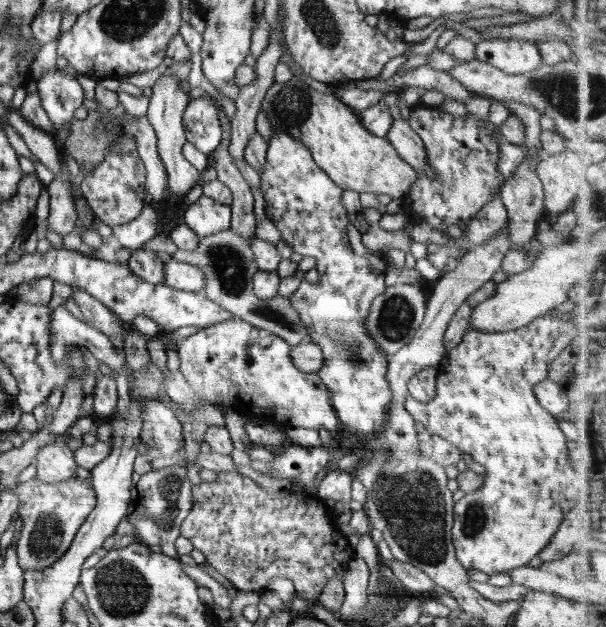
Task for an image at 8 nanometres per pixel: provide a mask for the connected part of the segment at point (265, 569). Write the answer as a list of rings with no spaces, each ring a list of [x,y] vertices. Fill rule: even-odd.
[[[234,471],[218,473],[218,479],[203,481],[192,486],[192,509],[180,525],[180,535],[186,537],[194,548],[204,553],[207,563],[223,575],[240,592],[261,594],[274,577],[290,579],[296,589],[295,595],[308,602],[317,602],[324,587],[333,577],[348,573],[349,563],[355,557],[348,538],[341,534],[333,522],[333,510],[323,498],[309,495],[300,488],[278,493],[258,487],[252,479]]]

